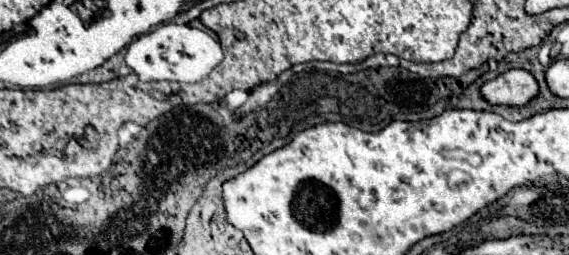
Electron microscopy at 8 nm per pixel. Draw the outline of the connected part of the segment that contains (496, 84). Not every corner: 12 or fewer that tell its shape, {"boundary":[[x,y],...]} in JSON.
{"boundary":[[507,70],[485,82],[491,104],[525,106],[539,96],[527,70]]}

